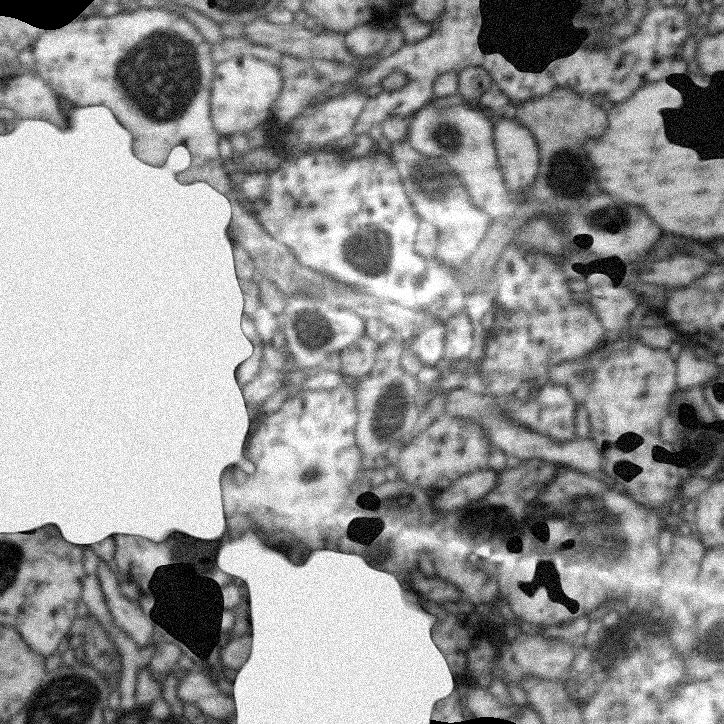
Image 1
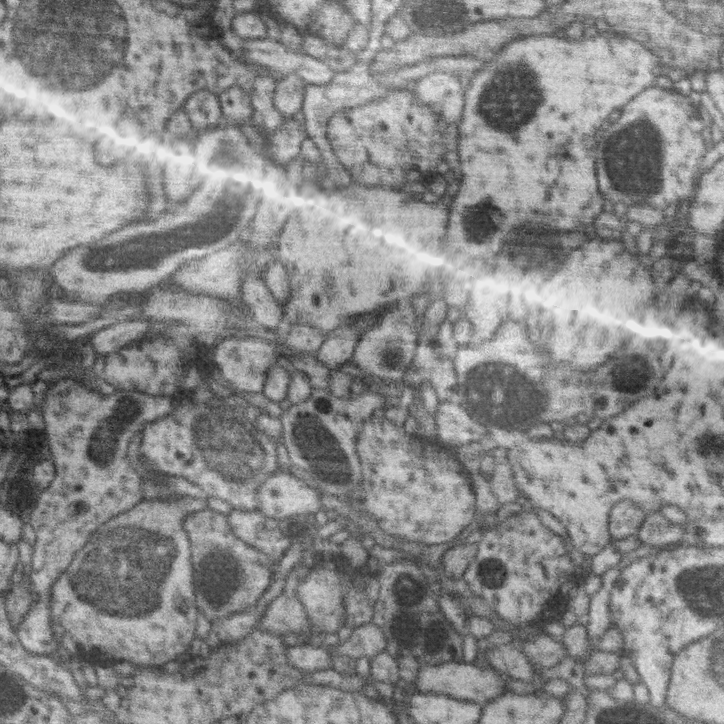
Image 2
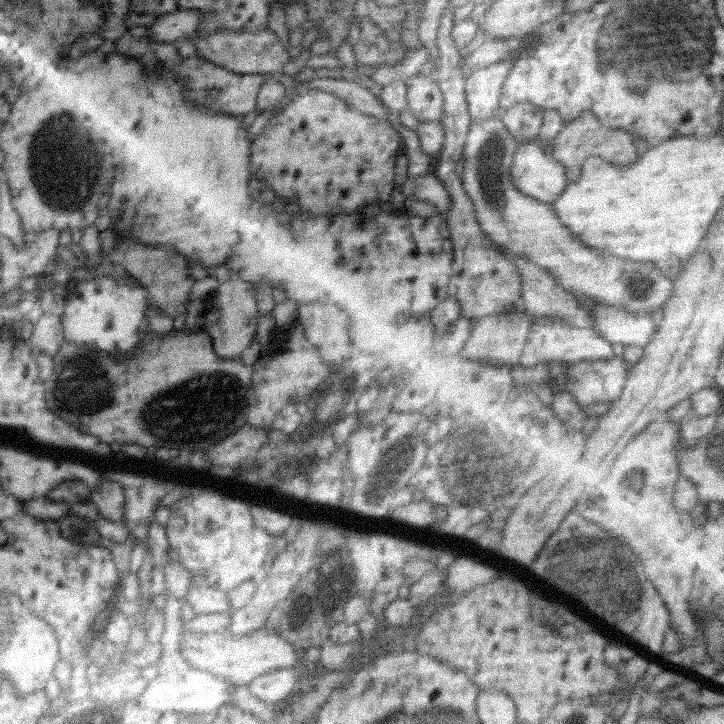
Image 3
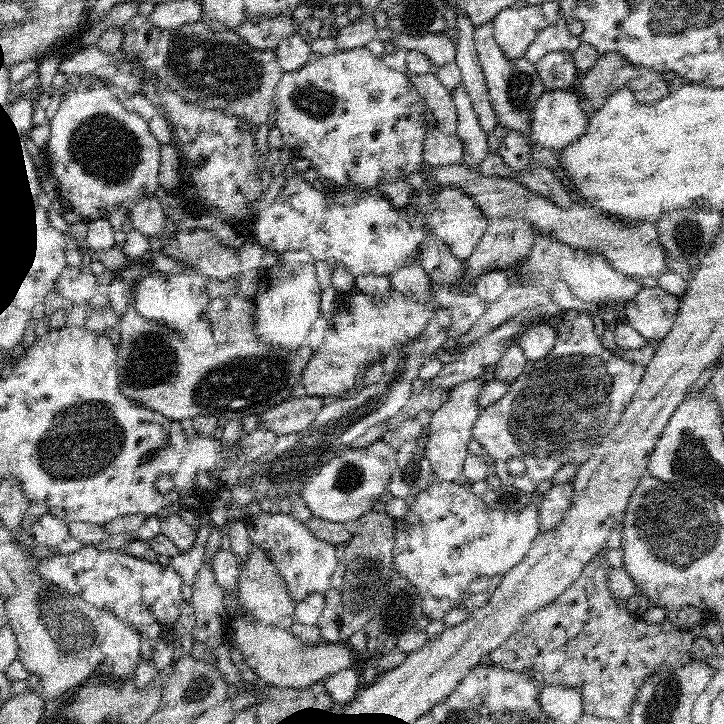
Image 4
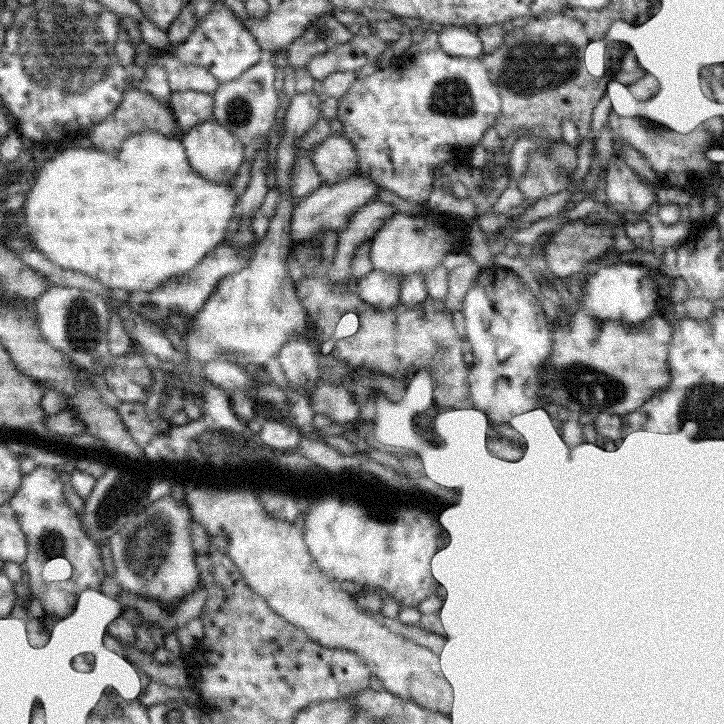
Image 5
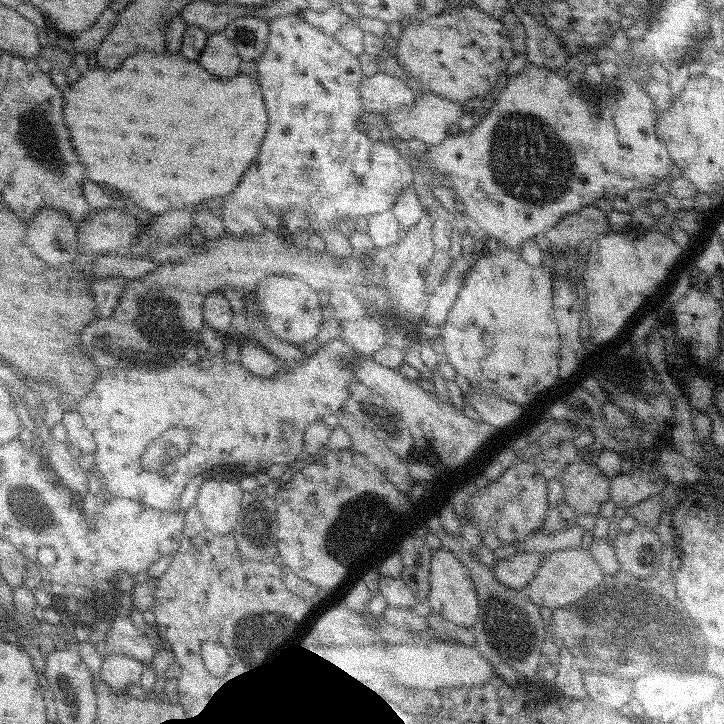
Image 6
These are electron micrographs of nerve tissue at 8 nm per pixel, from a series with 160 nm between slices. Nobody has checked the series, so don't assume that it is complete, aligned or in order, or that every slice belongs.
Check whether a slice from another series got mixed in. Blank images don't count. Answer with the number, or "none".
none

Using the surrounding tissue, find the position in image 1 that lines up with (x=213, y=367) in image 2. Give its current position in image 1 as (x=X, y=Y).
(x=490, y=333)

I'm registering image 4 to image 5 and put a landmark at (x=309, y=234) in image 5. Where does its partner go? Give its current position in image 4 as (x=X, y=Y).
(x=459, y=201)

